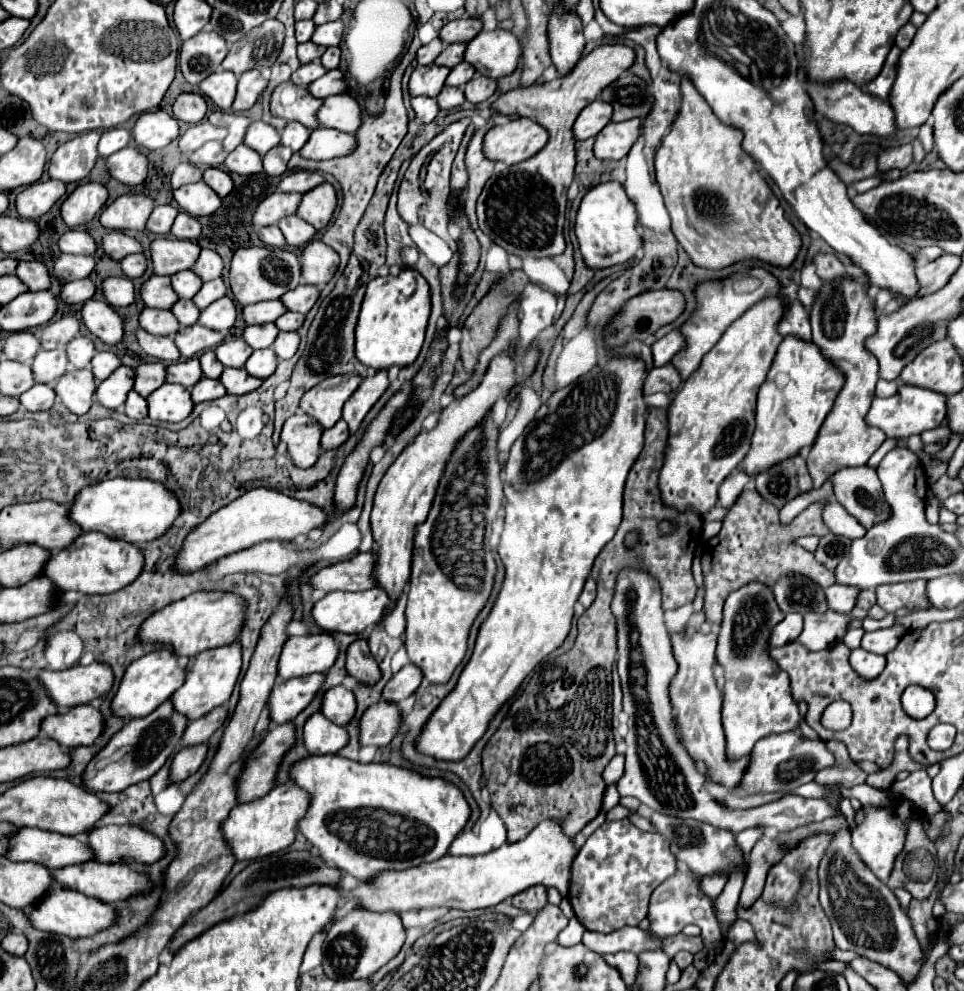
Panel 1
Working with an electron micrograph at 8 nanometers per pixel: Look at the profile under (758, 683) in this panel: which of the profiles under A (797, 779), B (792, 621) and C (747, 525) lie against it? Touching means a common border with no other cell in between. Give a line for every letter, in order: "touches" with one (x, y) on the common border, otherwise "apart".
A: touches (783, 732)
B: touches (773, 629)
C: touches (737, 589)

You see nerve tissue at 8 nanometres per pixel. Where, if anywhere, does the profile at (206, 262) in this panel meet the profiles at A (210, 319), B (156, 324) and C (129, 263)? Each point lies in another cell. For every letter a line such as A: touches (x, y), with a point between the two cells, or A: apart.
A: apart
B: apart
C: apart

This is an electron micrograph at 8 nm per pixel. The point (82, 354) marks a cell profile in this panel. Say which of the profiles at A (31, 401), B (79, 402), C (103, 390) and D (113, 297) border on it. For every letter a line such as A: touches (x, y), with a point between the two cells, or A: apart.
A: apart
B: touches (79, 368)
C: apart
D: apart

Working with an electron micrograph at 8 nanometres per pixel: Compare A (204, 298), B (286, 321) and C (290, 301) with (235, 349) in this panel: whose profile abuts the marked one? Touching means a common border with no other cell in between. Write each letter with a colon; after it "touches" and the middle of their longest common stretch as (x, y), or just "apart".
A: apart
B: apart
C: apart

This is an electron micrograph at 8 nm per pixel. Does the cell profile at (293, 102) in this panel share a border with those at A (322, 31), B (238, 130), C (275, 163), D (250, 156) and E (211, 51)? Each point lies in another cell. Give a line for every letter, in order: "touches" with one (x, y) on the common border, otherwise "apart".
A: apart
B: apart
C: apart
D: apart
E: apart

